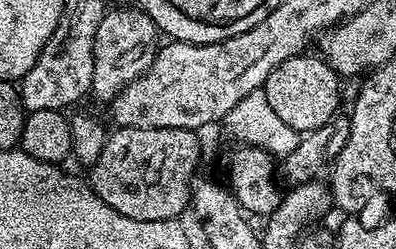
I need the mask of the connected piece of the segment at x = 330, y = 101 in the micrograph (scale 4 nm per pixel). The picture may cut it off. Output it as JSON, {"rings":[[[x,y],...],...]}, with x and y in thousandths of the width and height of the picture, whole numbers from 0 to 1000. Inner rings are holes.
{"rings":[[[765,209],[697,257],[677,305],[667,349],[677,418],[697,446],[697,466],[727,498],[727,514],[755,530],[795,522],[826,506],[856,454],[854,406],[864,361],[854,349],[859,305],[811,229],[790,233],[783,209]]]}

